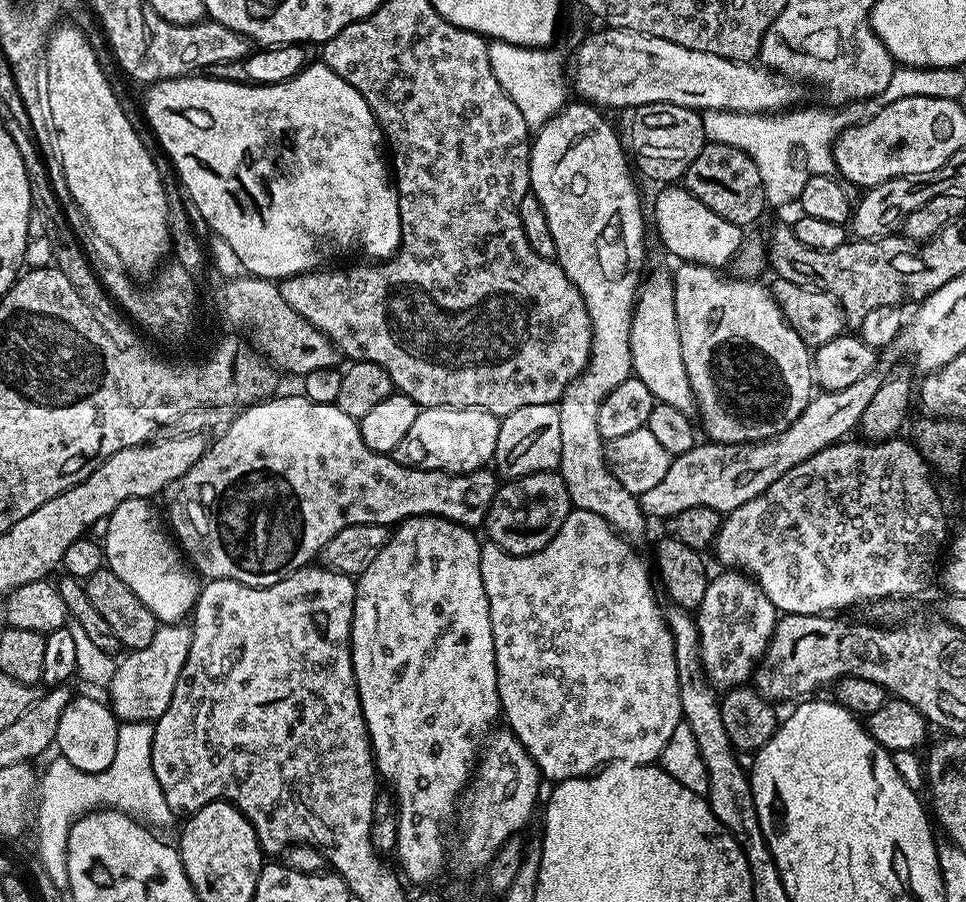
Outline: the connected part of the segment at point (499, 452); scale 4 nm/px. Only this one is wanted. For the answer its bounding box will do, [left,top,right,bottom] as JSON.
[492,404,562,480]

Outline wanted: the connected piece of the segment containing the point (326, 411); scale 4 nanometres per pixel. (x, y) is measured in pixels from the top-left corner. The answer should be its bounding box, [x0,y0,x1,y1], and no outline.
[162,394,498,588]

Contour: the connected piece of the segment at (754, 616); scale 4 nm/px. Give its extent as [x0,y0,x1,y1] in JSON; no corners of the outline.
[694,570,778,690]

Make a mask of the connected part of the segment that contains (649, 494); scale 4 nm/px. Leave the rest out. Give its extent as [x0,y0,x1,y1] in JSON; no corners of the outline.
[638,374,881,518]

